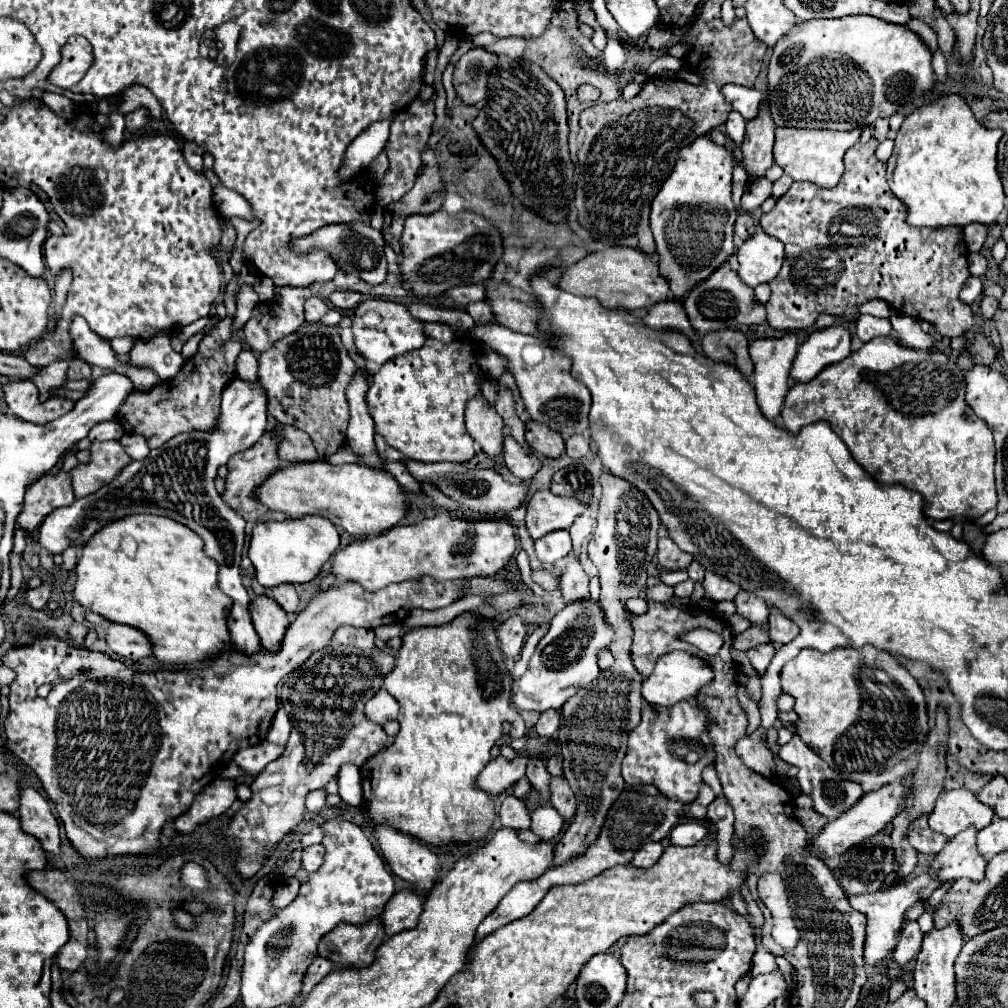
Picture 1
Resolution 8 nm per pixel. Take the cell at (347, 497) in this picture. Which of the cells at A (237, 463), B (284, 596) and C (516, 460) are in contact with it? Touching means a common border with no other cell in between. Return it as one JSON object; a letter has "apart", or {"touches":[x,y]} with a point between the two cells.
{"A":{"touches":[261,484]},"B":"apart","C":"apart"}

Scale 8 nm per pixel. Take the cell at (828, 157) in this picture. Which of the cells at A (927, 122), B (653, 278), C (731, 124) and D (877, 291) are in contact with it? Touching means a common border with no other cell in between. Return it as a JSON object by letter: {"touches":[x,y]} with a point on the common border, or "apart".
{"A":"apart","B":"apart","C":"apart","D":{"touches":[839,178]}}

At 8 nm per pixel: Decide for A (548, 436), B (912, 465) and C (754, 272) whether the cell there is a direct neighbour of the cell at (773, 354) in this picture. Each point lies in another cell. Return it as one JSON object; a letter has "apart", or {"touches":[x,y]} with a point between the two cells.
{"A":"apart","B":{"touches":[783,402]},"C":"apart"}

